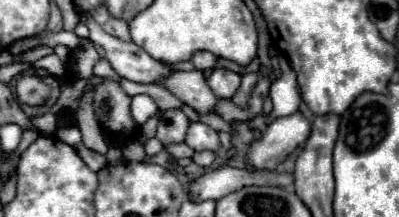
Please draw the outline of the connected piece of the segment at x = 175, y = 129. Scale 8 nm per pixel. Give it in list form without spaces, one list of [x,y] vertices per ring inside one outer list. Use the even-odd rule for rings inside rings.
[[[168,109],[162,113],[156,137],[162,143],[182,143],[186,137],[188,125],[190,125],[190,121],[182,109]]]

